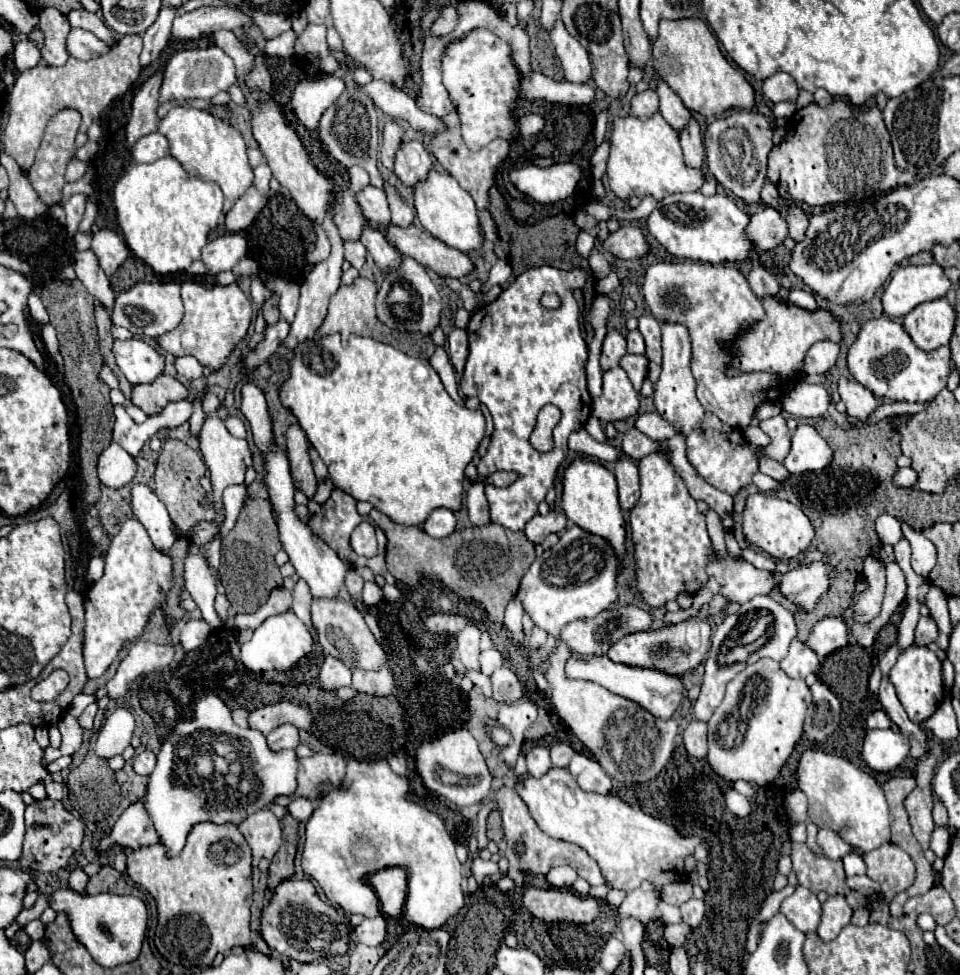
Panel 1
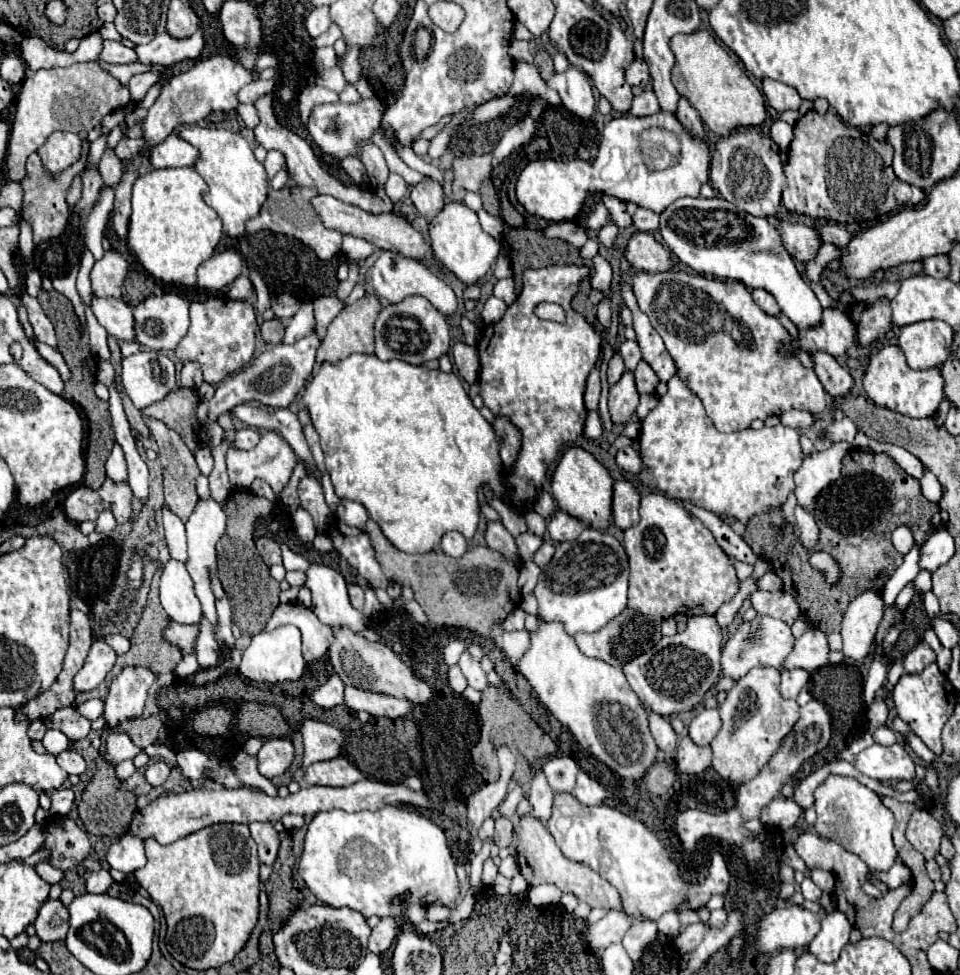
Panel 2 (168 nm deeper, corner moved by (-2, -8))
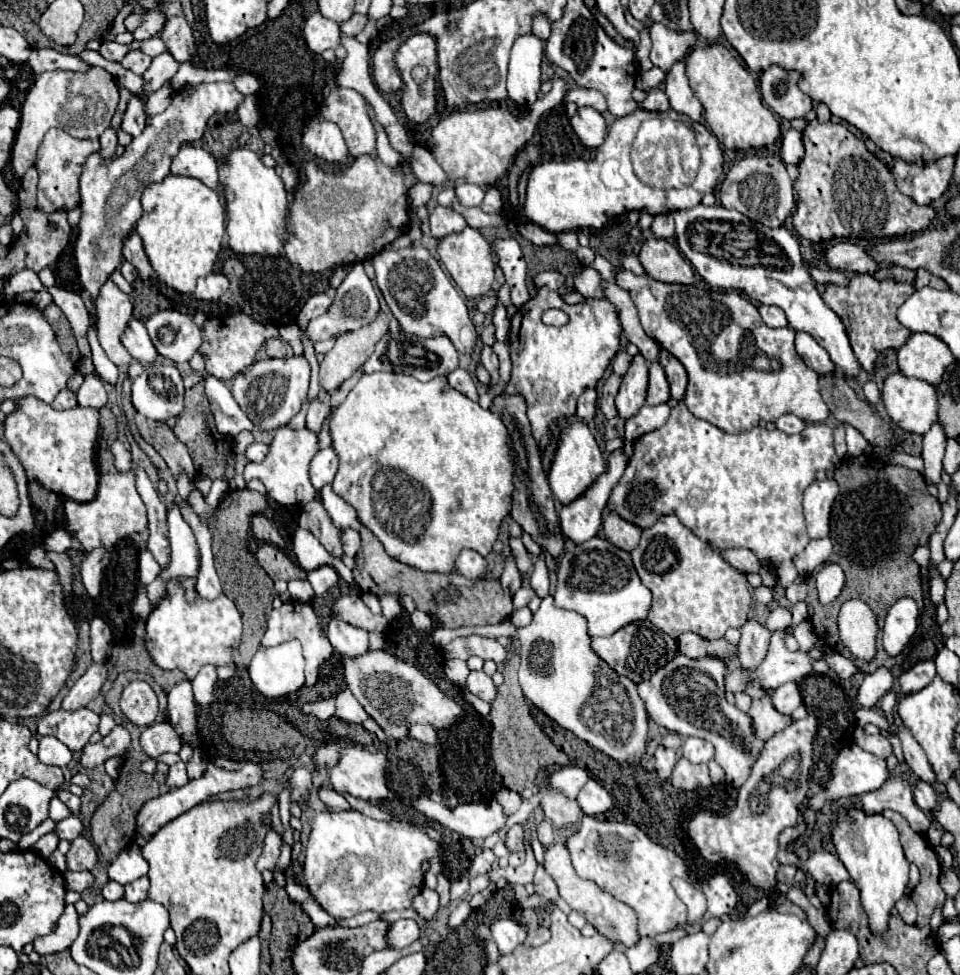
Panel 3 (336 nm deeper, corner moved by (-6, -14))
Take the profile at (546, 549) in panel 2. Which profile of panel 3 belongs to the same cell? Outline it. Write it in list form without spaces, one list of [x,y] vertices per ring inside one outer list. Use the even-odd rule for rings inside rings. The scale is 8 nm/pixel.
[[[509,538],[509,546],[511,546],[511,554],[513,554],[513,558],[515,558],[517,568],[519,568],[521,572],[525,572],[525,574],[531,576],[531,572],[533,572],[533,562],[531,562],[531,556],[529,556],[529,552],[525,550],[523,542],[521,542],[519,538]]]

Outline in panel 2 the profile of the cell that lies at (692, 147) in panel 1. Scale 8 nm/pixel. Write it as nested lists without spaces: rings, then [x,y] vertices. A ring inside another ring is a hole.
[[[685,98],[679,100],[679,108],[677,108],[677,118],[683,124],[683,128],[695,138],[695,140],[703,140],[705,138],[705,130],[703,130],[703,122],[697,114],[697,110],[693,106],[689,106],[689,102]]]

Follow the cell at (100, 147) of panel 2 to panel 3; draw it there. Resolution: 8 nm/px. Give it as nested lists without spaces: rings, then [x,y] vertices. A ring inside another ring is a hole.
[[[133,96],[131,102],[129,102],[129,106],[127,106],[127,112],[125,112],[125,116],[123,116],[121,130],[129,132],[129,134],[135,138],[135,136],[139,136],[139,134],[145,130],[145,126],[147,126],[145,120],[147,120],[147,118],[145,118],[145,112],[143,112],[143,104],[141,104],[139,98]]]

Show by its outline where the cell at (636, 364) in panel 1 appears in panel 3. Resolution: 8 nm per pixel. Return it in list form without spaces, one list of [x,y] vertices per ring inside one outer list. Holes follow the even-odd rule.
[[[649,364],[649,390],[647,404],[665,404],[671,398],[669,382],[661,364]]]

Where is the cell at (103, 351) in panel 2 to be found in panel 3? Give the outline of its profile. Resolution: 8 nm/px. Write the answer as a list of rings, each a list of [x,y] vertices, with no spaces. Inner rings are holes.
[[[111,280],[105,282],[99,290],[99,298],[95,304],[97,310],[97,332],[99,344],[107,352],[109,360],[117,366],[131,364],[131,354],[125,350],[121,338],[127,330],[129,320],[133,318],[133,302],[131,298],[121,292]]]

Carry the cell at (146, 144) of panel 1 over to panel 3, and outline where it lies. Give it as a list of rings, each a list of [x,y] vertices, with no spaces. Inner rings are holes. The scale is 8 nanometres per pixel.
[[[195,144],[181,146],[179,154],[173,158],[171,174],[197,178],[197,180],[201,180],[203,184],[207,184],[213,190],[217,190],[217,186],[219,186],[217,160],[203,146],[195,146]]]

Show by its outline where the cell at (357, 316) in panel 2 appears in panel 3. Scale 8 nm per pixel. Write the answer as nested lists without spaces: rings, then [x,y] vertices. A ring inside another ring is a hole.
[[[379,312],[373,324],[345,334],[335,340],[335,346],[325,354],[319,368],[319,382],[327,392],[337,390],[355,370],[373,354],[375,344],[387,334],[389,318],[385,312]]]

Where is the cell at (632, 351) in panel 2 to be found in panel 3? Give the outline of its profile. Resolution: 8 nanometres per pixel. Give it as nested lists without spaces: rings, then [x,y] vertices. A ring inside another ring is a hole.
[[[623,350],[617,352],[617,356],[613,358],[613,372],[619,374],[619,376],[623,376],[625,370],[629,368],[629,362],[631,362],[631,356],[627,352],[623,352]]]

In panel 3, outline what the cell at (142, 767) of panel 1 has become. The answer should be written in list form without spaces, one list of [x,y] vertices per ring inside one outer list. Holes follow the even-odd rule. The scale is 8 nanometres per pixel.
[[[179,760],[177,764],[173,764],[169,768],[169,774],[167,774],[167,786],[169,788],[179,788],[179,786],[185,786],[189,782],[187,778],[187,770],[185,770],[185,762]]]

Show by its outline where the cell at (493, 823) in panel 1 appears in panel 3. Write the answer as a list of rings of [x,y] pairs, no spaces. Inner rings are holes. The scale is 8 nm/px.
[[[515,824],[509,828],[507,836],[505,836],[505,844],[511,852],[519,852],[519,850],[525,850],[525,834],[523,834],[523,826],[521,824]]]

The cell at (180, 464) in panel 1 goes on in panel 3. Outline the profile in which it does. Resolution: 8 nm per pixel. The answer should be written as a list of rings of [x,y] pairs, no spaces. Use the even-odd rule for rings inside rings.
[[[141,414],[135,416],[135,424],[137,424],[139,434],[143,436],[143,440],[147,444],[151,444],[161,454],[161,458],[167,462],[173,476],[177,476],[181,470],[185,470],[187,474],[195,474],[189,452],[175,438],[175,434],[167,428],[167,424],[153,422],[153,420],[149,420],[149,418],[141,416]]]

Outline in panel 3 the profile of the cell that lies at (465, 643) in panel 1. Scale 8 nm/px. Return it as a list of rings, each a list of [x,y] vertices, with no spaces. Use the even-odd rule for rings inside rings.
[[[471,672],[467,676],[467,682],[465,682],[465,688],[475,694],[477,698],[485,700],[485,702],[493,702],[495,694],[497,694],[497,688],[493,684],[493,680],[485,674],[485,672]]]

